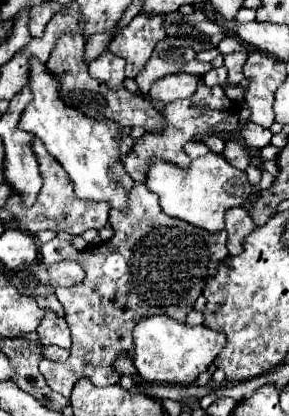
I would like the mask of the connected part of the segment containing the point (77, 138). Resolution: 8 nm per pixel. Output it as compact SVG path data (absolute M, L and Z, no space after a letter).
M31 61L29 87L33 91L33 101L25 107L19 127L27 133L37 135L43 141L45 149L61 163L65 173L71 177L75 185L75 195L79 199L103 201L123 213L129 211L129 189L111 177L113 165L123 161L121 141L125 137L119 135L121 125L113 121L95 121L71 107L65 107L65 103L57 99L57 83L49 79L49 71L45 71L45 65L37 61Z

